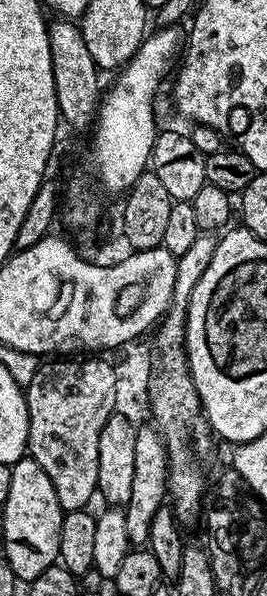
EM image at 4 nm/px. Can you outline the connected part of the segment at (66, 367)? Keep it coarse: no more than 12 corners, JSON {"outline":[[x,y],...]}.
{"outline":[[45,360],[24,387],[28,453],[62,511],[97,494],[114,363]]}

